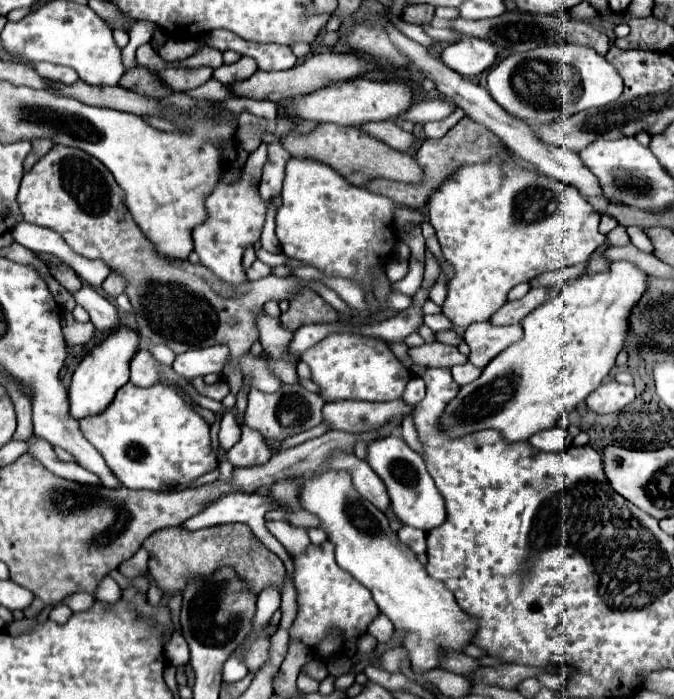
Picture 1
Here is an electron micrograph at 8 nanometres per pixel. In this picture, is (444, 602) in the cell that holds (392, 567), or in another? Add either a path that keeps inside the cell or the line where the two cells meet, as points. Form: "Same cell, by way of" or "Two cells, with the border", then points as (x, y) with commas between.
Same cell, by way of (419, 580)

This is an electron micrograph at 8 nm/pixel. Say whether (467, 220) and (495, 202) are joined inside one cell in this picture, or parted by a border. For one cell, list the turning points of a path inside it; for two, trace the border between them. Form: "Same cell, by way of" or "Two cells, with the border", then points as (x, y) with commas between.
Same cell, by way of (505, 208)

